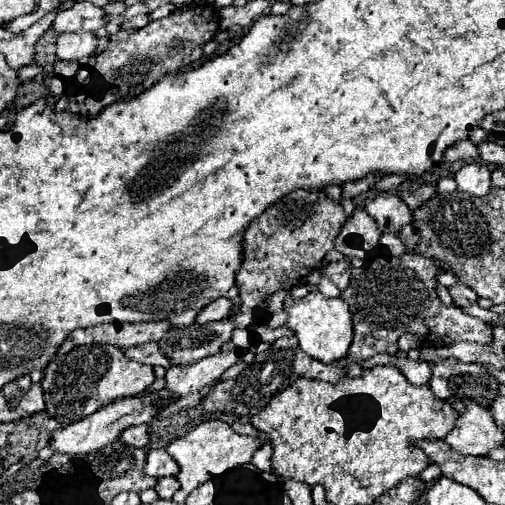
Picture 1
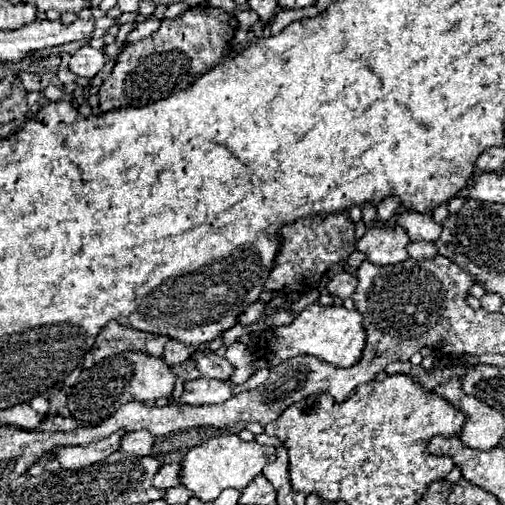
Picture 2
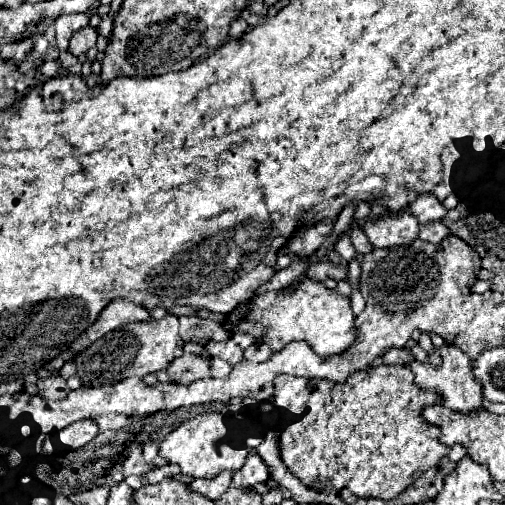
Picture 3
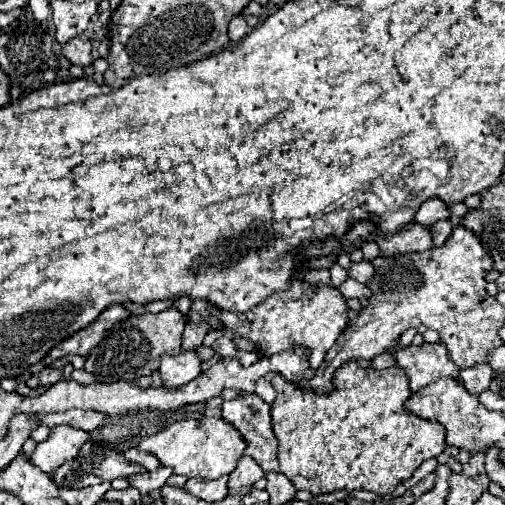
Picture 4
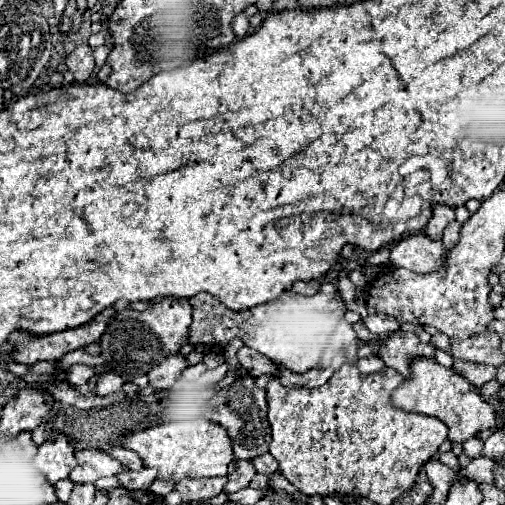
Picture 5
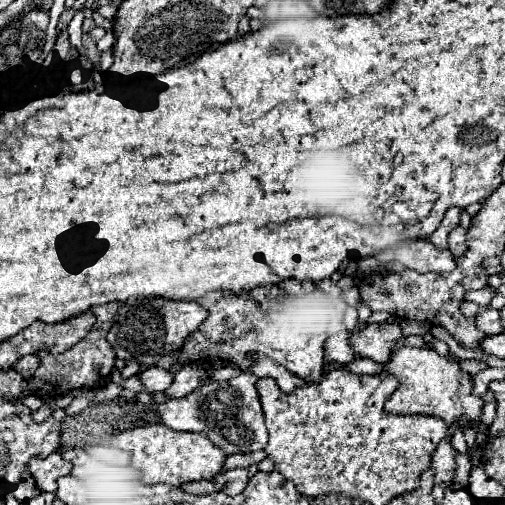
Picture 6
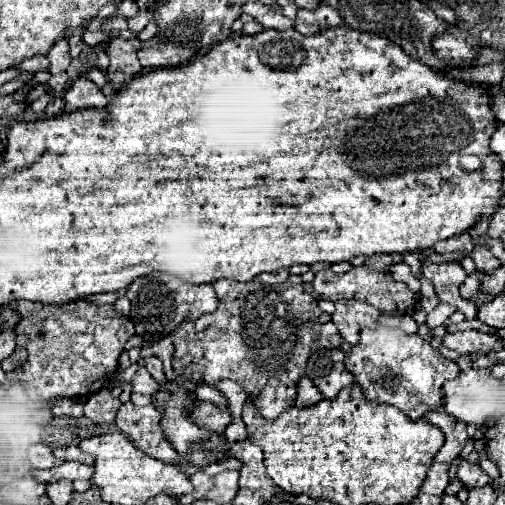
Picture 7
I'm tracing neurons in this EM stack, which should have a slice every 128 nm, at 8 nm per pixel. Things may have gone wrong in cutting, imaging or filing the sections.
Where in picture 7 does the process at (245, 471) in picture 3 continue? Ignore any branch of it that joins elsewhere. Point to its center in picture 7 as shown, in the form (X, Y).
(226, 485)

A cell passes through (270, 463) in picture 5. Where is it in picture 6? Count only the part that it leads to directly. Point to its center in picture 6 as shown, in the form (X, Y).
(248, 460)

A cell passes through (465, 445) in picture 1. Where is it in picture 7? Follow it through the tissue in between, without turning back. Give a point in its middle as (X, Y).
(349, 315)

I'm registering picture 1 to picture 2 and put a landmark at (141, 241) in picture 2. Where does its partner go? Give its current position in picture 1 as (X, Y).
(124, 230)

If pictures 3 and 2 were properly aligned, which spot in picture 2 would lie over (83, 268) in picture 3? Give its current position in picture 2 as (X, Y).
(82, 293)

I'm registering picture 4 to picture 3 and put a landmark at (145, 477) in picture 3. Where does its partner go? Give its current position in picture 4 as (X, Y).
(145, 477)

